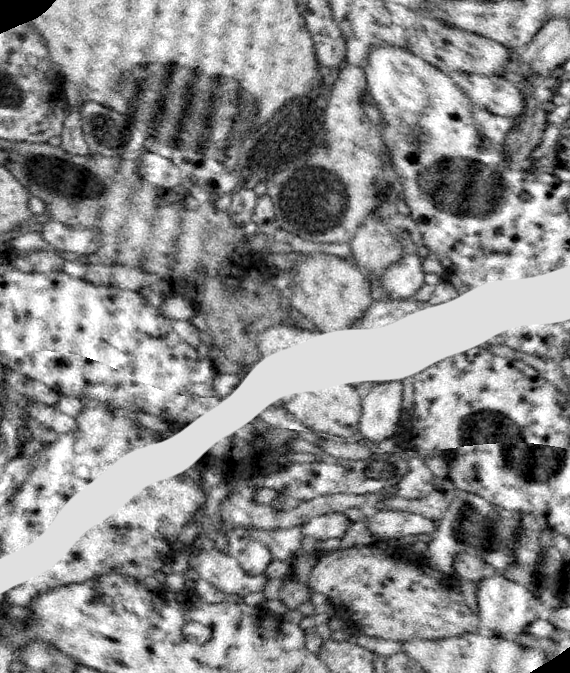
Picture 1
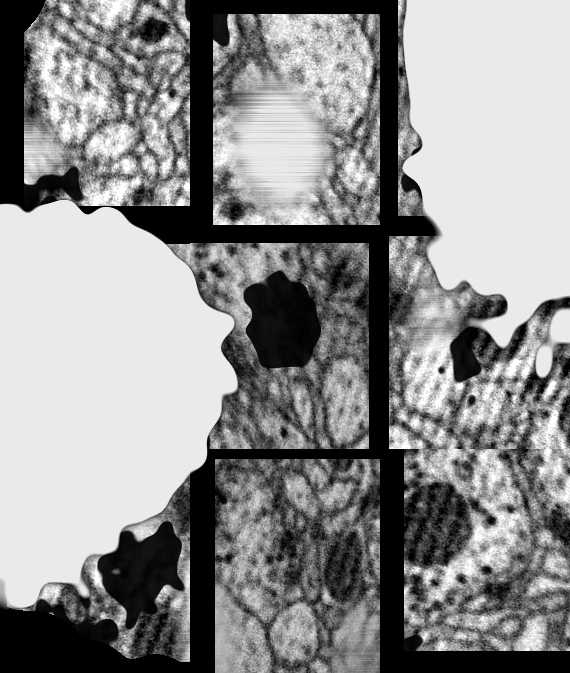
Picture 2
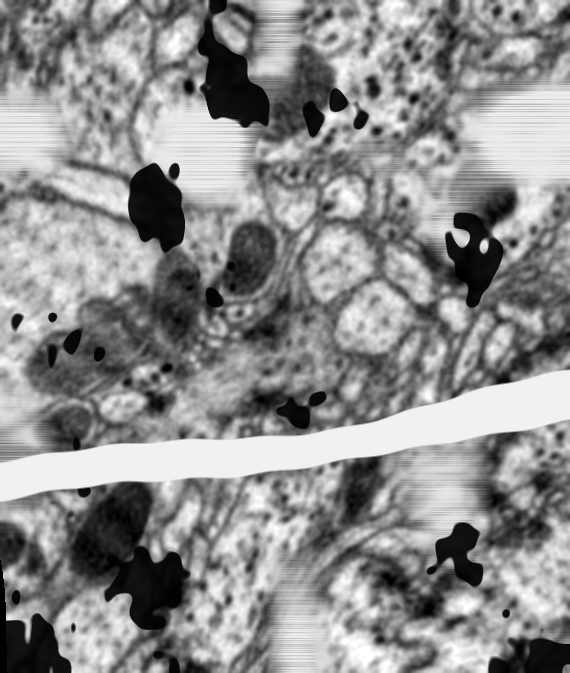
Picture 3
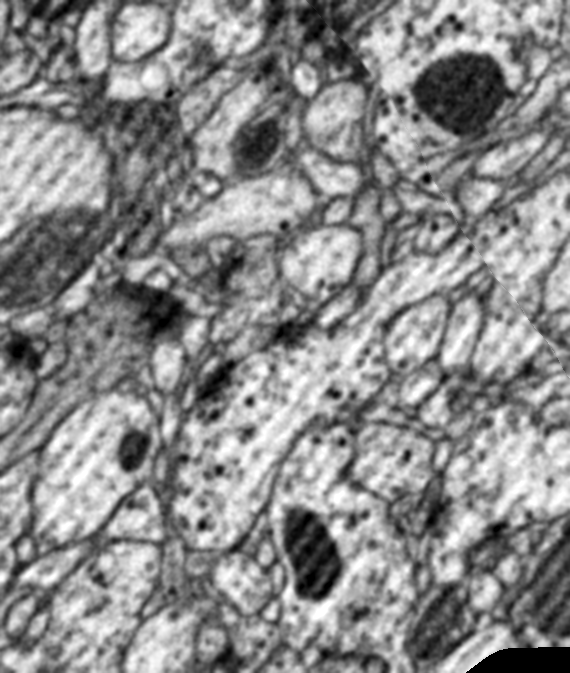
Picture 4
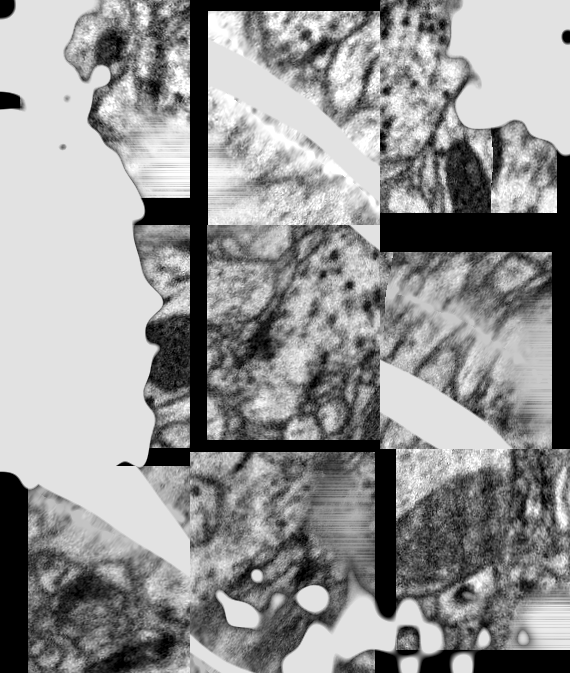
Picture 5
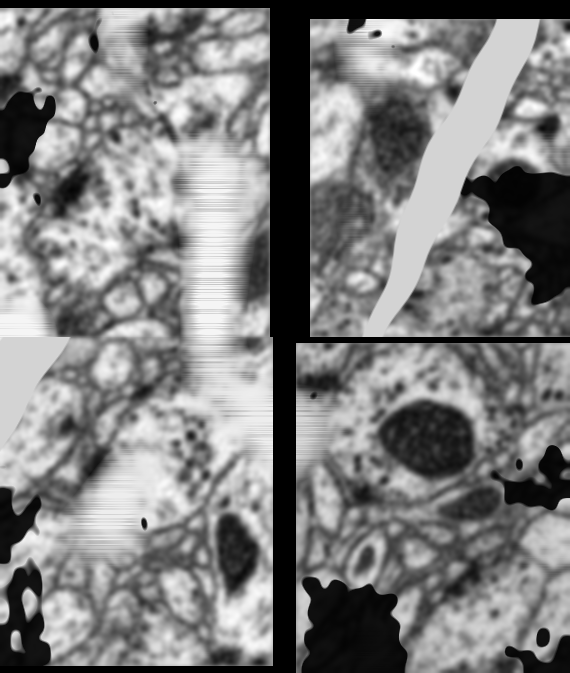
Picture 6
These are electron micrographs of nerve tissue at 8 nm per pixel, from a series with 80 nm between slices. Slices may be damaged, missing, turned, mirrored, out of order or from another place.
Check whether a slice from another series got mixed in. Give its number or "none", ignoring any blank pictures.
none

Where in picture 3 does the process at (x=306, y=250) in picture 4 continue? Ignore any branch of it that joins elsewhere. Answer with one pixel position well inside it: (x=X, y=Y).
(x=375, y=320)

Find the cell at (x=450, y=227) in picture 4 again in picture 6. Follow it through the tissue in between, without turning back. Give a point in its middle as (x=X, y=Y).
(x=365, y=563)

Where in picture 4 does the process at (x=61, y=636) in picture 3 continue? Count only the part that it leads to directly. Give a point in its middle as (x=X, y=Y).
(x=97, y=456)

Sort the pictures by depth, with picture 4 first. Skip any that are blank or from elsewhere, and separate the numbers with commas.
4, 5, 6, 2, 1, 3

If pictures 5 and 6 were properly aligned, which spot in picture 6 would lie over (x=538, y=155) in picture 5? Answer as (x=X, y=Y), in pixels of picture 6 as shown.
(x=16, y=224)

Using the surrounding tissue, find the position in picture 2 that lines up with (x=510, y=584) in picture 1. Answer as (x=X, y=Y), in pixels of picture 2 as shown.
(x=315, y=614)

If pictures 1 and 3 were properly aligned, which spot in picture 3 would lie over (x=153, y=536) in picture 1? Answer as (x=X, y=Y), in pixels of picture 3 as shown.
(x=375, y=588)

